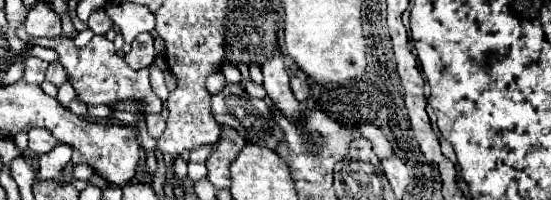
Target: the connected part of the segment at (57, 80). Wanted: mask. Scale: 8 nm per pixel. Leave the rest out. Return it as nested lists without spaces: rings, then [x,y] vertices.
[[[50,63],[48,71],[46,71],[46,81],[50,81],[54,87],[60,87],[66,83],[66,71],[60,65]]]

